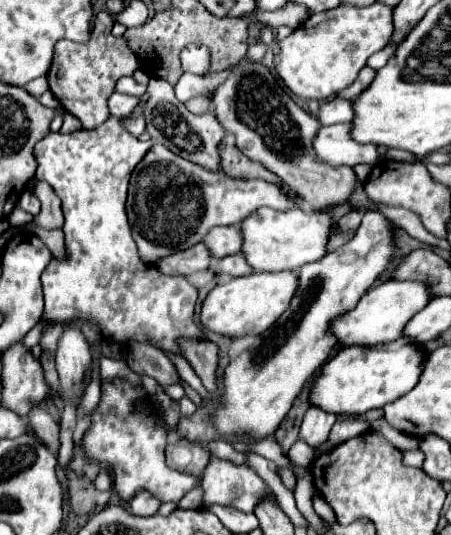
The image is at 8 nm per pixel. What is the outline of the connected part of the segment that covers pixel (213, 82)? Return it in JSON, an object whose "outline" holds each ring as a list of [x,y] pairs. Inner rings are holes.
{"outline":[[[222,70],[222,72],[214,72],[208,76],[196,76],[196,74],[182,74],[182,78],[178,80],[178,84],[174,86],[174,94],[178,96],[180,102],[188,102],[190,98],[196,96],[204,96],[204,98],[212,98],[216,88],[220,86],[220,82],[224,82],[228,78],[232,70]]]}

